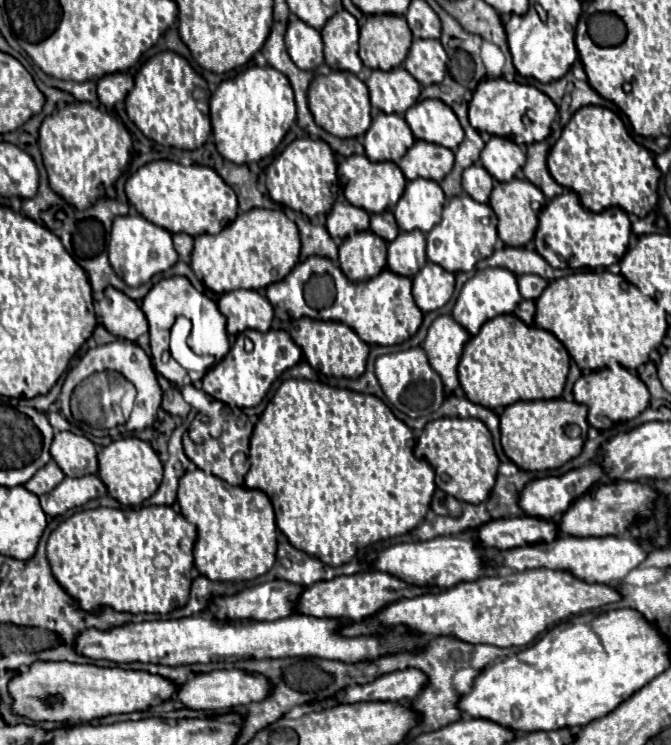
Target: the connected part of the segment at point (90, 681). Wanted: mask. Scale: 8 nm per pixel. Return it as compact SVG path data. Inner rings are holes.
M46 660L30 664L26 670L18 672L8 682L8 694L12 698L12 714L30 718L34 722L46 722L46 720L90 722L110 714L138 712L164 702L176 690L178 686L174 686L170 680L140 670L102 668L96 664L70 664L70 662L46 662Z

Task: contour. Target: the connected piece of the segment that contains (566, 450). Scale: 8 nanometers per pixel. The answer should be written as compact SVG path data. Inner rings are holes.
M562 398L516 402L512 406L506 406L504 412L500 414L500 432L502 432L504 454L520 470L530 470L530 472L556 470L582 452L588 432L586 406L578 402L566 402ZM566 426L580 426L580 436L576 438L568 436Z

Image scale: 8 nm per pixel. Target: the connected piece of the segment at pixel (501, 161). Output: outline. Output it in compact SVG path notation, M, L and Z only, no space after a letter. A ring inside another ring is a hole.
M492 136L490 142L484 146L480 160L492 178L496 178L498 182L508 182L516 178L516 174L522 170L526 156L516 142L508 138Z

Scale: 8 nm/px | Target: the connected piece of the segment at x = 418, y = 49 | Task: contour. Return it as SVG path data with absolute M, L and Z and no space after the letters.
M414 40L404 60L404 68L422 84L440 84L446 76L446 52L440 40Z

